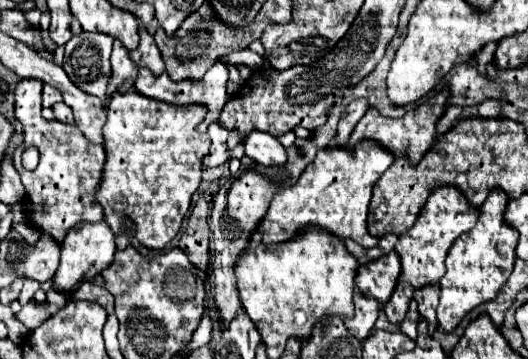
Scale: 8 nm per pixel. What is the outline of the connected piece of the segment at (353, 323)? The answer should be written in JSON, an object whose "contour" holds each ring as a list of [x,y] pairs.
{"contour":[[[355,291],[353,303],[355,303],[355,315],[347,317],[343,321],[345,321],[345,327],[351,331],[351,335],[355,335],[357,339],[363,341],[367,335],[371,335],[371,329],[377,321],[379,303],[371,301],[371,297],[363,297],[363,293],[359,293],[359,291]]]}

